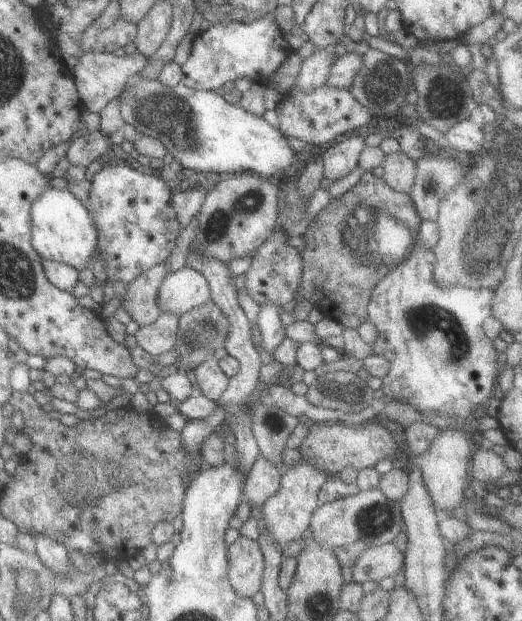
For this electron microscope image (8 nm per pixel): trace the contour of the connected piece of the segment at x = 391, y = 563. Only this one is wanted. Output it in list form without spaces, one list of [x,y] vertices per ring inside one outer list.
[[[391,542],[378,546],[368,546],[350,567],[353,582],[377,582],[383,577],[392,578],[404,564],[404,552]]]

